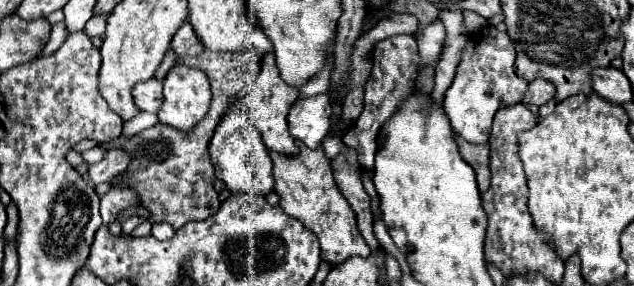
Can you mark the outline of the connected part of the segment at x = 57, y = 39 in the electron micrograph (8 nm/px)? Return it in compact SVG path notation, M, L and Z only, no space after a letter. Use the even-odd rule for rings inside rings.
M63 22L53 25L48 43L46 43L46 47L44 47L40 56L51 55L54 53L65 41L67 36L68 32L66 31L66 27Z

